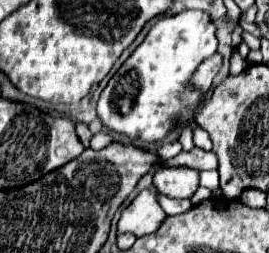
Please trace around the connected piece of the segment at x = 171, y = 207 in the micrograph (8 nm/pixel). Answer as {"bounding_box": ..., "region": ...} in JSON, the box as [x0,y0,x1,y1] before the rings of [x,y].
{"bounding_box":[157,193,193,215],"region":[[[157,193],[157,199],[159,199],[159,205],[163,207],[163,211],[167,213],[167,215],[177,215],[177,213],[183,213],[183,211],[187,211],[193,203],[189,201],[189,199],[169,199],[167,195],[159,195]]]}

